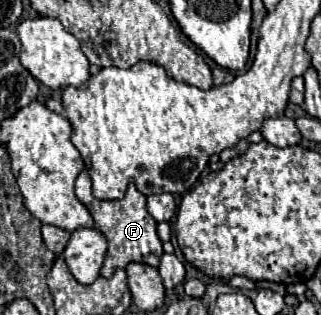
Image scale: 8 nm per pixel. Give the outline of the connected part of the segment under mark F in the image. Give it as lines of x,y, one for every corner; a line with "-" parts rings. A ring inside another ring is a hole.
83,169
81,175
77,177
77,183
75,183
75,195
89,209
89,213
91,213
91,217
95,221
95,229
101,231
105,235
107,243
109,243
107,257
105,257
103,269
101,269
103,277
111,277
115,269
125,269
133,261
145,263
145,265
151,265
151,267
159,267
159,259
163,255
163,243
161,243
161,239
157,235
155,219
147,213
145,195
135,185
129,185
123,199
101,201
101,199
93,197
91,179
87,175
87,169

